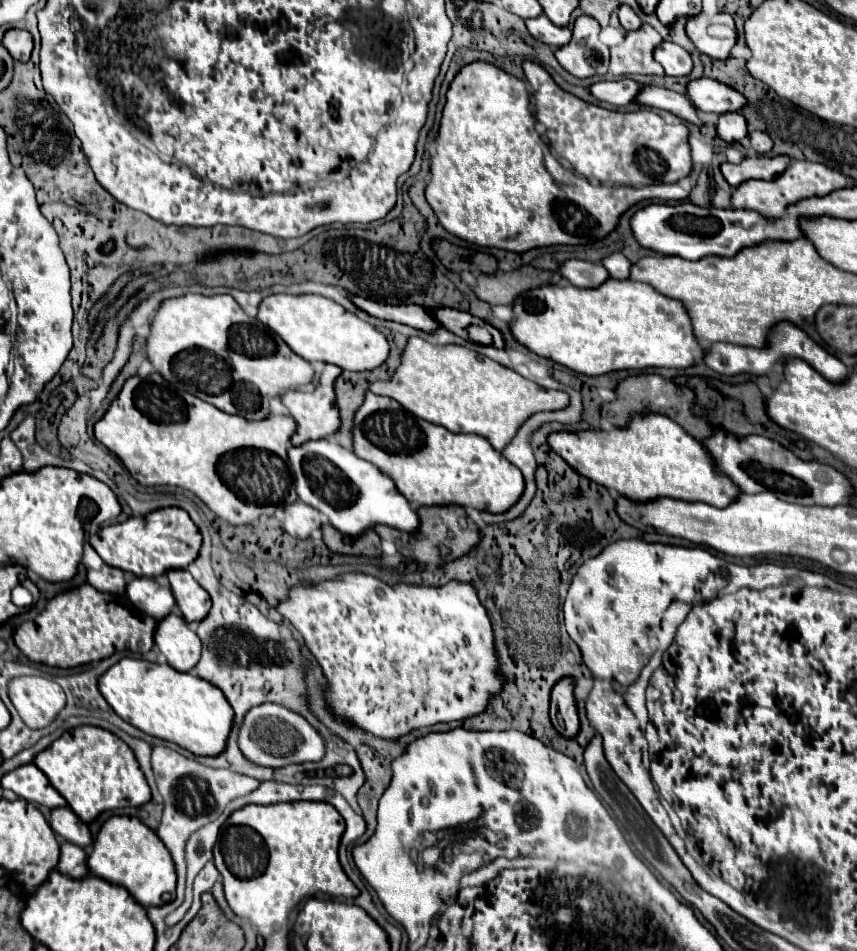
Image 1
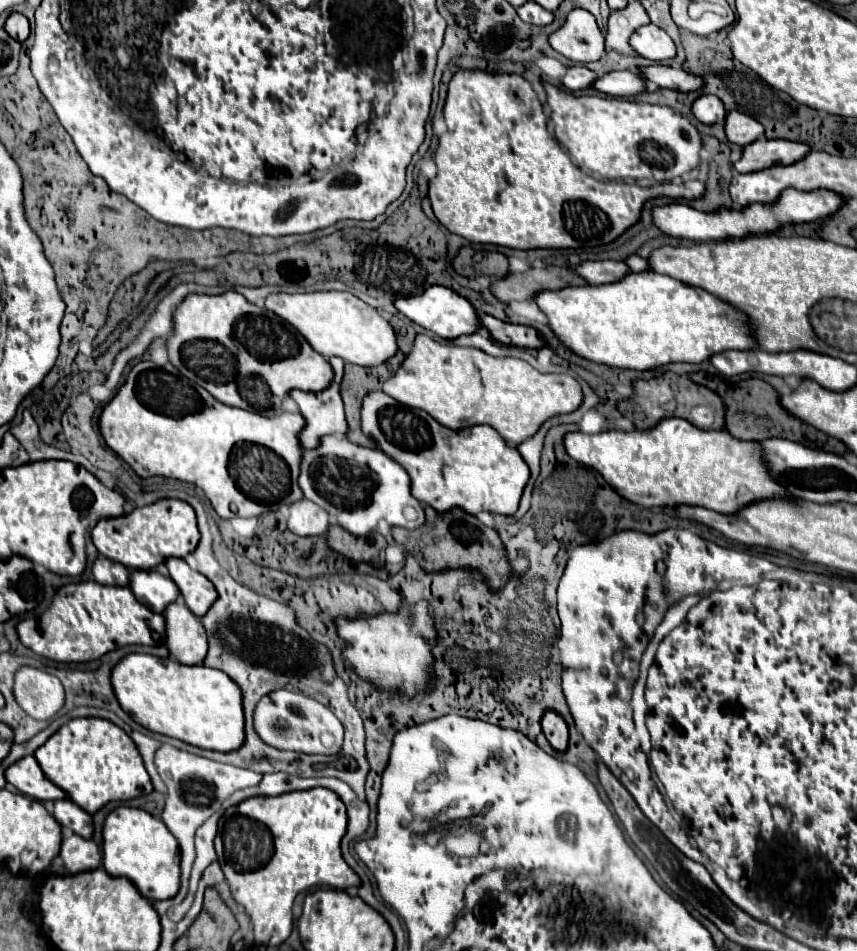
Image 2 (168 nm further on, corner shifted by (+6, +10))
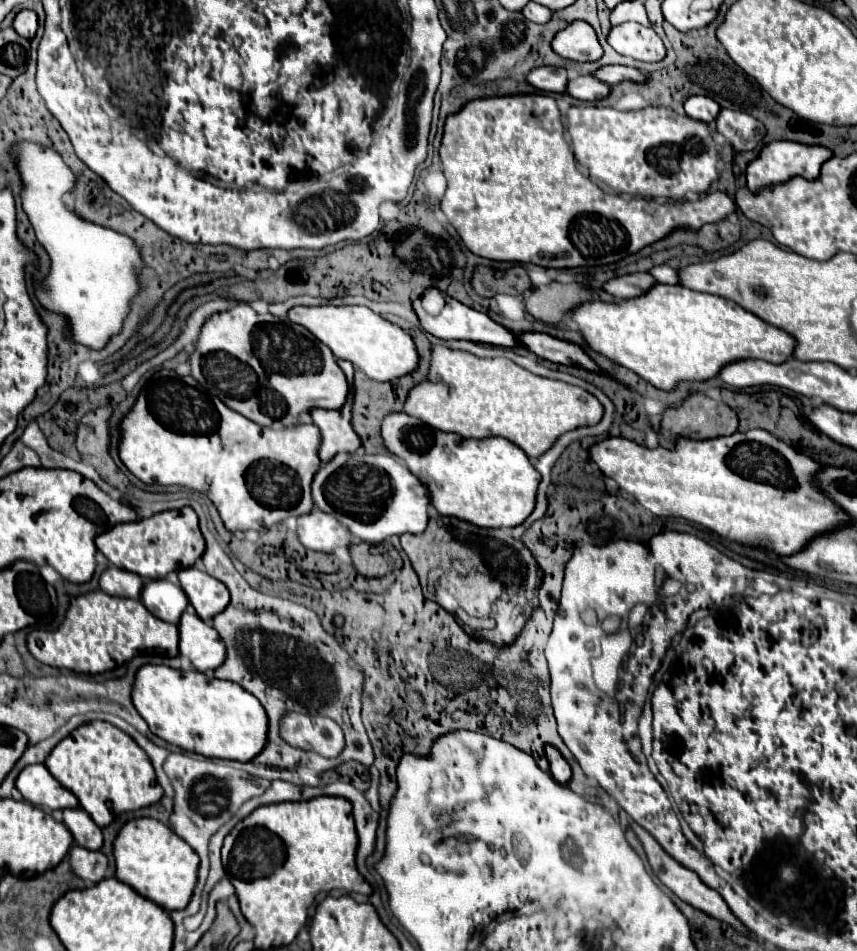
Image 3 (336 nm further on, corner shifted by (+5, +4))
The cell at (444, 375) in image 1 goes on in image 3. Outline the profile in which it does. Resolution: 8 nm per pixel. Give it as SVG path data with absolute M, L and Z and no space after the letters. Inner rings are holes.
M435 345L431 349L431 369L429 369L429 379L417 383L403 405L403 411L407 415L413 415L421 419L423 423L449 431L449 433L459 433L461 437L505 437L517 447L521 447L529 459L537 459L543 455L551 443L581 425L595 425L603 417L603 405L585 389L555 381L555 379L545 379L539 375L533 375L531 371L519 367L517 363L505 359L505 357L495 357L495 359L481 359L471 353L463 351L453 351L441 345Z

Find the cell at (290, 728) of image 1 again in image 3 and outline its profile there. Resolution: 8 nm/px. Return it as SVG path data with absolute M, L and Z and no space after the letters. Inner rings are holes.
M285 711L279 723L279 735L291 747L313 751L323 757L339 757L345 747L343 729L323 715Z

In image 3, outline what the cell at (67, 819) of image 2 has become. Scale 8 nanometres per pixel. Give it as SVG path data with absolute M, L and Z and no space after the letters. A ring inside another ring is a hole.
M81 807L65 809L65 811L63 811L63 823L67 825L67 829L71 831L73 839L75 839L81 847L101 849L101 845L103 845L101 829L93 823L93 819L91 819Z

